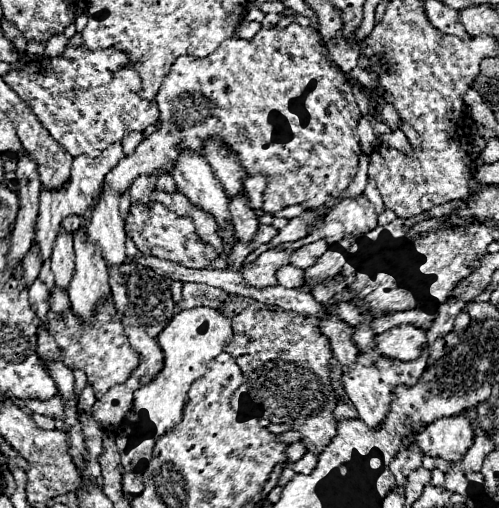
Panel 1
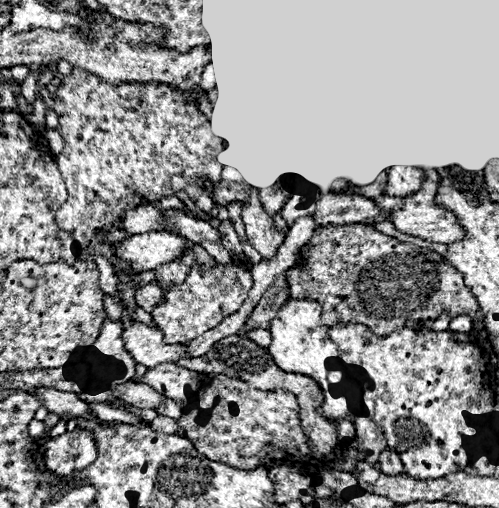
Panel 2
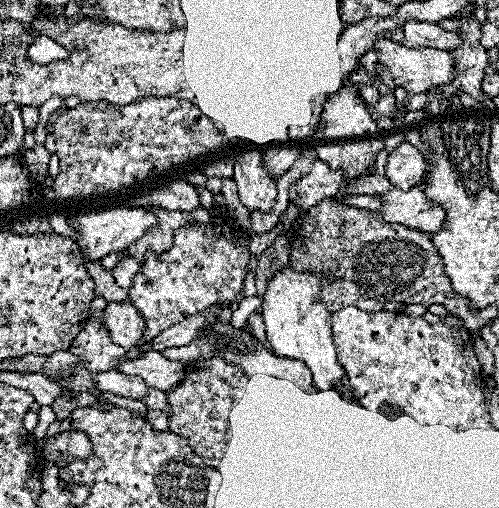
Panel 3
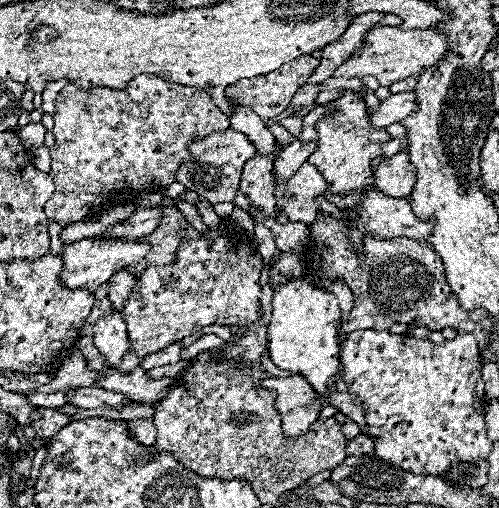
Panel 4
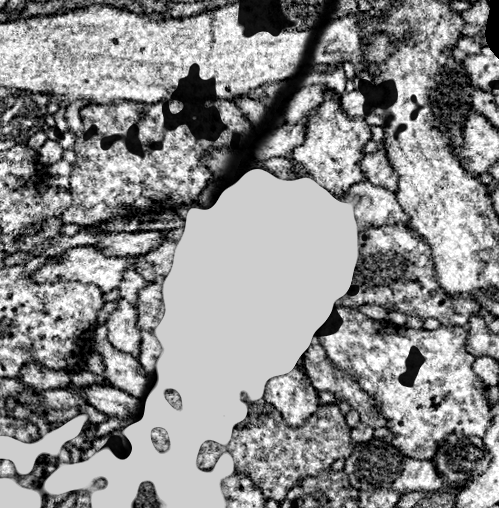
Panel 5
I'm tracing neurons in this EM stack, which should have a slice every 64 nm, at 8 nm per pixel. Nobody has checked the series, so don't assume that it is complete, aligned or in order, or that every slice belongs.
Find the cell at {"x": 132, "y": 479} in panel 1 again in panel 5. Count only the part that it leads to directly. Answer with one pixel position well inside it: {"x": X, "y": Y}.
{"x": 363, "y": 432}

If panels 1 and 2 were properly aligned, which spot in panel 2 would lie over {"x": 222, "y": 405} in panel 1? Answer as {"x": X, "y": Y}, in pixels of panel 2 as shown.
{"x": 375, "y": 348}

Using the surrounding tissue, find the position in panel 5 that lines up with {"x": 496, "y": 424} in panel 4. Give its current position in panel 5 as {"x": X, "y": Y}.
{"x": 494, "y": 409}

